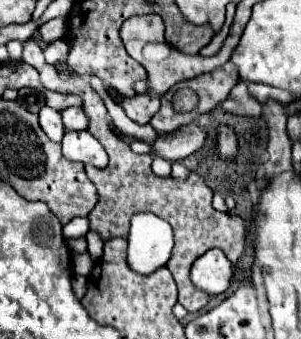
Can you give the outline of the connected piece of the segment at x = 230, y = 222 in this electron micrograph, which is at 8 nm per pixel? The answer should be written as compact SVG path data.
M34 37L26 41L22 61L30 63L40 73L40 83L44 89L82 97L82 111L86 113L86 117L90 121L88 131L104 145L104 149L110 157L110 163L106 169L94 169L94 167L86 165L86 175L98 189L98 203L94 205L94 209L88 215L90 231L96 231L102 241L110 241L114 237L126 239L126 233L130 229L130 219L136 213L154 213L154 215L162 217L164 221L168 221L174 229L174 253L172 253L170 261L166 263L166 267L178 285L178 303L182 303L192 313L200 311L208 303L208 293L196 289L190 283L188 271L190 271L192 263L212 247L226 251L230 255L230 259L240 259L246 249L246 223L234 213L220 213L212 207L212 191L202 181L202 177L198 173L190 173L190 177L186 181L176 181L172 177L168 177L168 179L156 177L150 169L152 157L132 153L128 143L124 143L118 135L114 135L114 131L110 129L110 123L108 123L106 107L104 107L100 95L90 87L88 77L76 77L74 81L62 81L56 73L56 67L48 65L44 61L42 49L38 47Z

